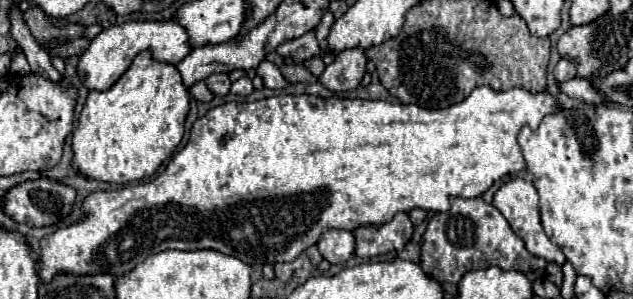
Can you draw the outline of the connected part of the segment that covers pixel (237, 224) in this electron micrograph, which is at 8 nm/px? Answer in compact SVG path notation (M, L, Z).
M487 85L473 89L473 93L447 109L421 109L417 105L401 105L401 103L389 103L389 101L361 101L361 99L339 99L339 97L315 97L315 95L279 95L269 97L253 103L225 103L211 111L207 111L203 117L199 117L193 123L191 135L187 145L167 163L165 171L157 175L155 181L129 185L117 191L97 191L89 195L83 203L87 211L87 219L83 223L57 229L53 235L45 237L41 241L43 253L39 257L39 277L41 281L51 281L51 277L57 271L75 273L75 275L93 275L93 273L111 273L119 275L141 263L145 257L161 253L165 249L181 249L181 251L199 251L199 249L213 249L231 257L237 257L239 261L245 261L247 265L275 265L275 263L289 263L295 257L299 257L305 249L315 245L329 227L331 229L347 229L353 231L353 227L371 223L379 225L389 219L393 219L399 211L411 211L411 209L425 209L429 213L441 213L449 209L449 197L463 197L463 199L475 199L481 197L495 181L499 181L505 175L515 175L523 171L525 159L519 153L517 135L523 125L539 125L545 115L559 113L561 105L555 95L543 91L543 93L529 93L525 89L509 89L509 91L495 91Z

